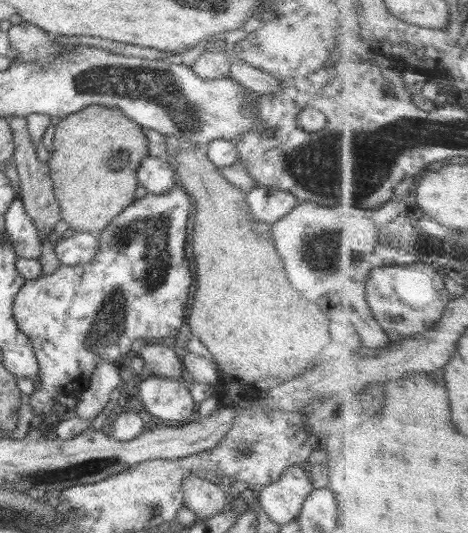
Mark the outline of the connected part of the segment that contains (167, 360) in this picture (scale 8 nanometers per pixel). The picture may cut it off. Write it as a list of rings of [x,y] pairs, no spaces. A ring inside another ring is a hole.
[[[169,342],[149,344],[138,354],[145,361],[146,370],[149,370],[147,374],[177,381],[187,380],[182,358],[169,346]]]

